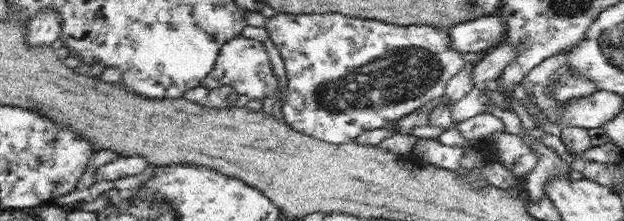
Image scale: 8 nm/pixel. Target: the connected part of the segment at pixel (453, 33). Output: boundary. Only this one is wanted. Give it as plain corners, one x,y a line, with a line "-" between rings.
480,16
473,22
455,25
446,29
449,46
457,54
487,51
499,45
499,37
506,33
501,17

